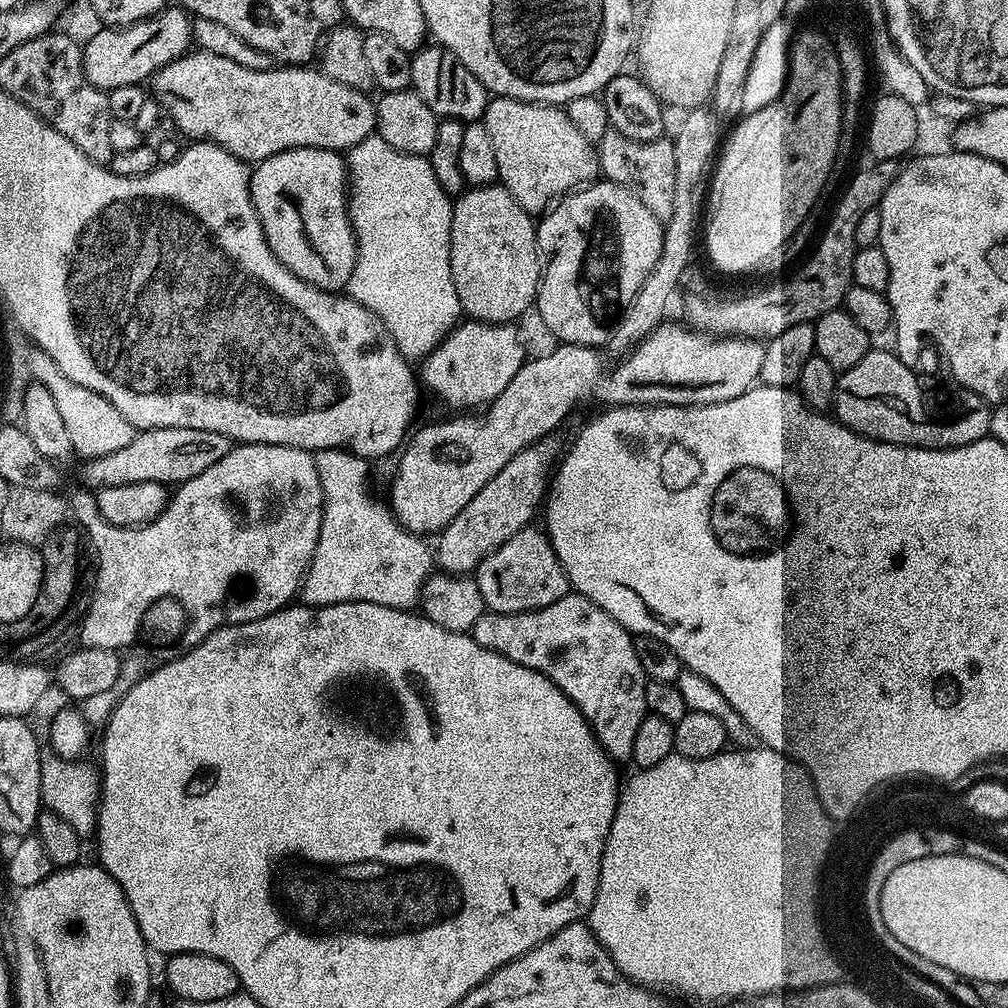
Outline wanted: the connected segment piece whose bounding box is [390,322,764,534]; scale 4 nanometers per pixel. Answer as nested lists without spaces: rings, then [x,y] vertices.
[[[659,324],[613,368],[604,365],[596,348],[561,343],[556,346],[560,348],[545,356],[525,359],[518,374],[510,378],[510,386],[479,414],[456,414],[453,420],[417,427],[399,453],[396,477],[392,480],[390,511],[396,521],[407,532],[443,532],[458,510],[462,510],[518,450],[526,450],[534,441],[553,435],[555,428],[587,400],[601,400],[604,406],[695,406],[726,402],[757,387],[764,353],[761,341],[747,340],[744,336],[714,336],[680,324]]]

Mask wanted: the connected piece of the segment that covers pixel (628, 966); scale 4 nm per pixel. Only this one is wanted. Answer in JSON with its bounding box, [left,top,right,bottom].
[586,746,831,1004]

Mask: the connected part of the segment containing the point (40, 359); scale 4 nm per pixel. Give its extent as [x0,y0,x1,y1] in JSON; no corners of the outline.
[30,347,137,458]

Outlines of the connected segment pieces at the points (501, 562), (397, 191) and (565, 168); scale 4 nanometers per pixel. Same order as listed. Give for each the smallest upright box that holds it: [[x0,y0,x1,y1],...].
[[474,526,570,614],[346,134,462,362],[482,96,601,214]]

